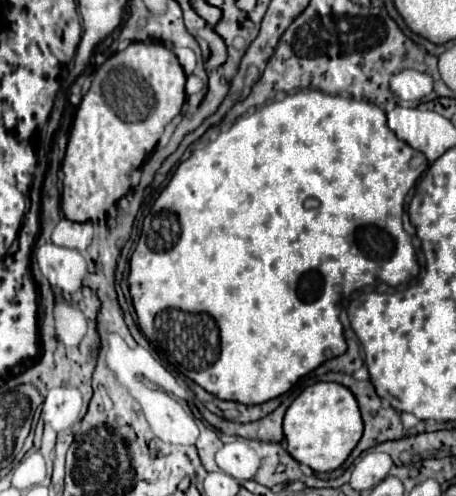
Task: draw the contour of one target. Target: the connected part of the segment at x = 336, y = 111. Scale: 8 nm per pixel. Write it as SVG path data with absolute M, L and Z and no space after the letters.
M317 89L289 93L283 99L275 99L263 107L251 107L247 113L235 120L237 121L229 127L229 131L223 131L219 135L219 126L212 127L201 140L194 142L191 157L177 165L171 181L155 199L129 261L129 293L137 313L139 329L145 333L145 337L155 347L157 355L165 365L179 369L179 373L183 373L185 377L189 377L219 399L237 401L245 405L259 405L289 391L299 377L317 369L327 359L345 353L347 343L343 339L343 327L339 321L339 303L343 295L351 295L355 289L373 285L377 279L389 285L399 285L417 275L419 265L415 259L415 249L412 238L403 231L401 215L407 191L427 169L427 159L419 151L413 153L413 149L409 149L403 141L395 137L395 133L389 131L387 117L381 107L365 99L345 99L339 95L321 93Z

